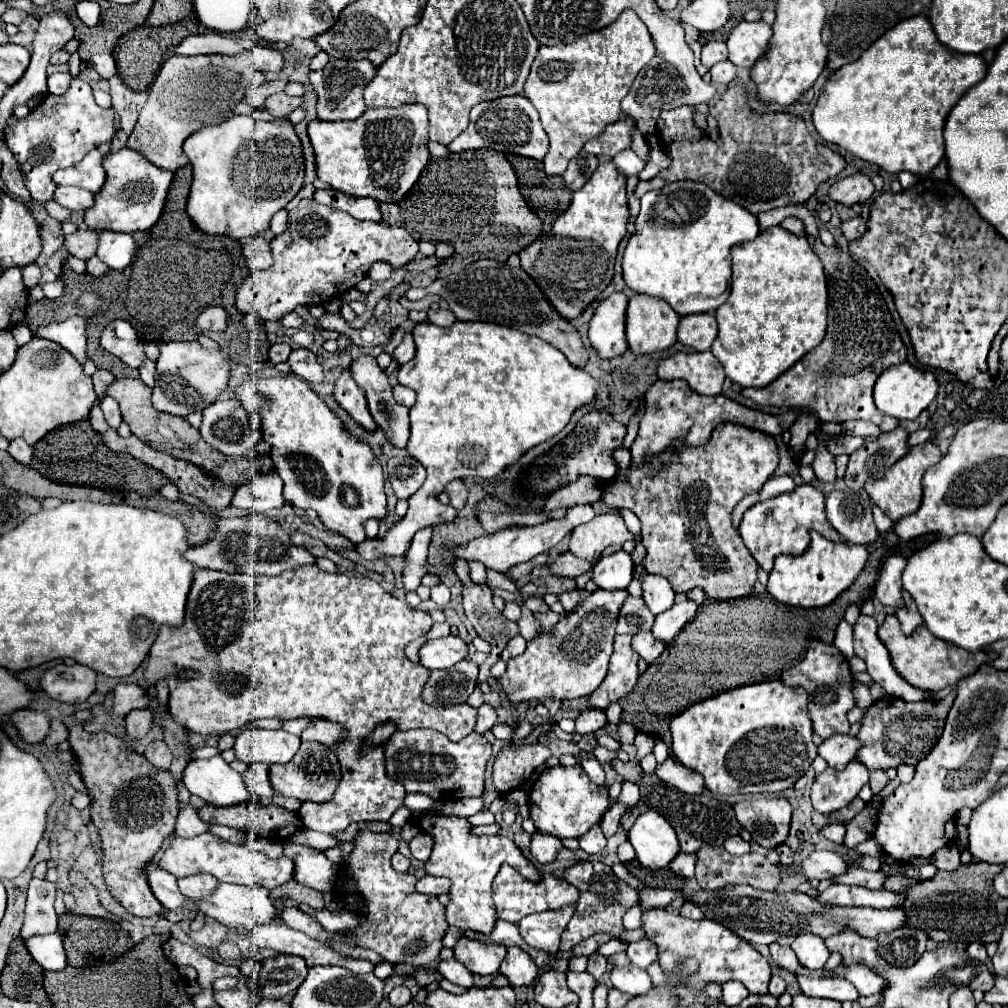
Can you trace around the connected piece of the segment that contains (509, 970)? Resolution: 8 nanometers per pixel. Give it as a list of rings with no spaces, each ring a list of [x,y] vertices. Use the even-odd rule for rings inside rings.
[[[514,946],[514,948],[508,948],[506,960],[502,962],[498,974],[506,976],[510,986],[514,986],[514,988],[532,986],[536,976],[538,976],[538,968],[536,968],[532,958],[524,950]]]

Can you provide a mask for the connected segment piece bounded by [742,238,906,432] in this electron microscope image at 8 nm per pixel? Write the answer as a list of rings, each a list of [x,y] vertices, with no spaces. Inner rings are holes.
[[[808,238],[814,254],[822,260],[824,272],[828,278],[828,330],[824,340],[818,344],[818,348],[812,348],[804,358],[800,358],[790,370],[786,370],[782,376],[774,380],[774,384],[768,384],[764,388],[744,388],[742,396],[758,402],[758,404],[768,404],[768,406],[802,406],[810,408],[822,422],[846,422],[846,420],[870,420],[878,424],[884,432],[890,432],[898,426],[896,418],[890,418],[882,414],[874,400],[872,400],[872,388],[878,376],[894,366],[906,360],[906,346],[900,340],[900,334],[896,330],[896,324],[886,308],[884,298],[880,296],[876,284],[860,266],[854,256],[848,252],[842,252],[838,246],[836,248],[826,248],[818,238]]]

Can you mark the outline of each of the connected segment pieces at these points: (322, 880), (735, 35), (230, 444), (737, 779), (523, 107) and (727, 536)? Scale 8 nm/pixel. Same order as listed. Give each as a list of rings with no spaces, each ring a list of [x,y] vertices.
[[[290,840],[282,842],[282,848],[284,854],[290,856],[296,864],[296,874],[294,874],[296,882],[316,888],[320,892],[328,892],[330,886],[334,886],[336,880],[334,874],[338,874],[338,866],[332,864],[322,850],[294,844]]]
[[[742,20],[728,36],[728,52],[730,62],[736,66],[752,68],[756,60],[766,52],[766,44],[772,36],[772,26],[764,20],[746,22]]]
[[[234,398],[216,400],[202,412],[202,440],[226,456],[246,456],[260,434],[250,428],[248,414]]]
[[[780,680],[738,686],[704,702],[696,702],[670,722],[672,752],[686,768],[702,774],[704,786],[714,794],[774,794],[792,788],[806,774],[816,758],[812,744],[812,724],[808,718],[808,694],[802,688],[790,688]]]
[[[504,96],[498,100],[480,102],[472,108],[470,114],[470,126],[466,132],[462,132],[454,142],[448,144],[450,152],[462,152],[462,150],[478,150],[478,148],[492,148],[504,154],[518,154],[534,160],[542,160],[548,150],[548,136],[540,124],[540,116],[532,102],[522,96]]]
[[[724,422],[714,432],[708,444],[702,448],[682,446],[676,454],[660,454],[654,462],[654,478],[642,476],[642,472],[618,474],[602,490],[602,502],[616,510],[632,510],[642,524],[642,544],[646,546],[644,568],[650,574],[664,576],[676,594],[686,594],[700,586],[708,598],[732,600],[752,594],[758,578],[758,564],[744,546],[738,530],[732,528],[734,506],[748,494],[760,492],[764,482],[774,476],[778,466],[778,448],[772,436],[764,432]]]

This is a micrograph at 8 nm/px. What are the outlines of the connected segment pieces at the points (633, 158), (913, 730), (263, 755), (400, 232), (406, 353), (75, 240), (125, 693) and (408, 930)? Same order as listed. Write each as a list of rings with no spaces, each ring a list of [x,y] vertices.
[[[624,150],[616,154],[612,158],[612,164],[618,168],[618,172],[622,172],[622,176],[636,176],[644,168],[642,160],[634,154],[634,150]]]
[[[952,690],[942,700],[904,702],[902,698],[890,698],[890,696],[876,700],[864,716],[864,724],[858,734],[858,740],[862,740],[862,748],[858,750],[856,758],[868,770],[888,770],[900,764],[916,764],[932,750],[932,746],[942,736],[944,722],[954,698],[956,692]]]
[[[246,728],[236,736],[234,752],[236,758],[246,764],[256,762],[290,762],[298,752],[300,738],[288,734],[286,730],[264,730],[264,728]]]
[[[302,200],[294,210],[288,212],[288,230],[272,240],[272,254],[274,266],[250,274],[236,292],[236,308],[242,312],[256,314],[262,320],[278,320],[300,304],[328,304],[330,300],[340,298],[346,290],[354,288],[368,274],[370,266],[376,260],[386,260],[394,268],[400,268],[402,264],[410,262],[418,254],[418,242],[400,226],[390,226],[384,222],[362,222],[342,210],[322,206],[314,200]]]
[[[406,334],[404,340],[402,340],[402,344],[392,352],[392,358],[402,366],[402,364],[406,364],[408,360],[414,358],[414,350],[416,350],[416,346],[412,342],[412,334]]]
[[[76,230],[74,234],[68,234],[64,240],[64,248],[68,254],[88,260],[96,254],[96,244],[98,244],[98,232],[94,230]]]
[[[118,684],[114,688],[116,700],[114,700],[114,716],[126,716],[130,710],[144,708],[150,702],[148,692],[138,684]]]
[[[366,830],[366,832],[360,832],[354,838],[354,842],[356,842],[356,848],[346,858],[346,866],[350,866],[354,878],[358,880],[358,890],[366,896],[368,902],[362,910],[364,924],[358,926],[356,930],[344,930],[344,932],[358,946],[378,952],[390,964],[410,964],[410,966],[416,966],[416,968],[432,964],[442,950],[442,934],[448,928],[448,922],[446,922],[446,916],[444,916],[444,906],[434,896],[424,896],[424,894],[416,892],[416,888],[414,888],[416,878],[412,874],[400,874],[390,866],[390,858],[398,850],[398,840],[392,838],[392,834],[374,834],[374,832]]]

